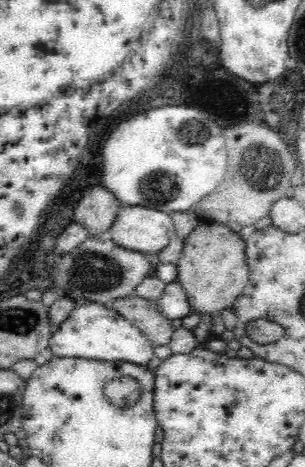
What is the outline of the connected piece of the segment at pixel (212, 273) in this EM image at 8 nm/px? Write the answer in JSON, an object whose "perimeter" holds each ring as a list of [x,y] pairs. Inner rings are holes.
{"perimeter":[[[217,221],[201,222],[187,238],[184,240],[184,246],[176,263],[178,278],[176,282],[181,283],[182,288],[187,294],[187,299],[192,309],[192,313],[220,314],[225,308],[232,308],[237,296],[243,293],[247,283],[250,280],[250,269],[246,256],[246,241],[239,233],[232,232],[227,224],[218,224]]]}

